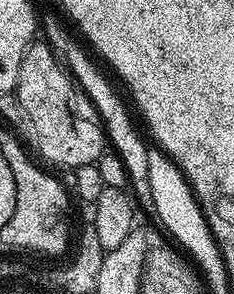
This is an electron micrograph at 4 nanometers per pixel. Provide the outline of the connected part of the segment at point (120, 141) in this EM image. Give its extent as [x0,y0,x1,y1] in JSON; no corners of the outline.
[43,19,152,205]

